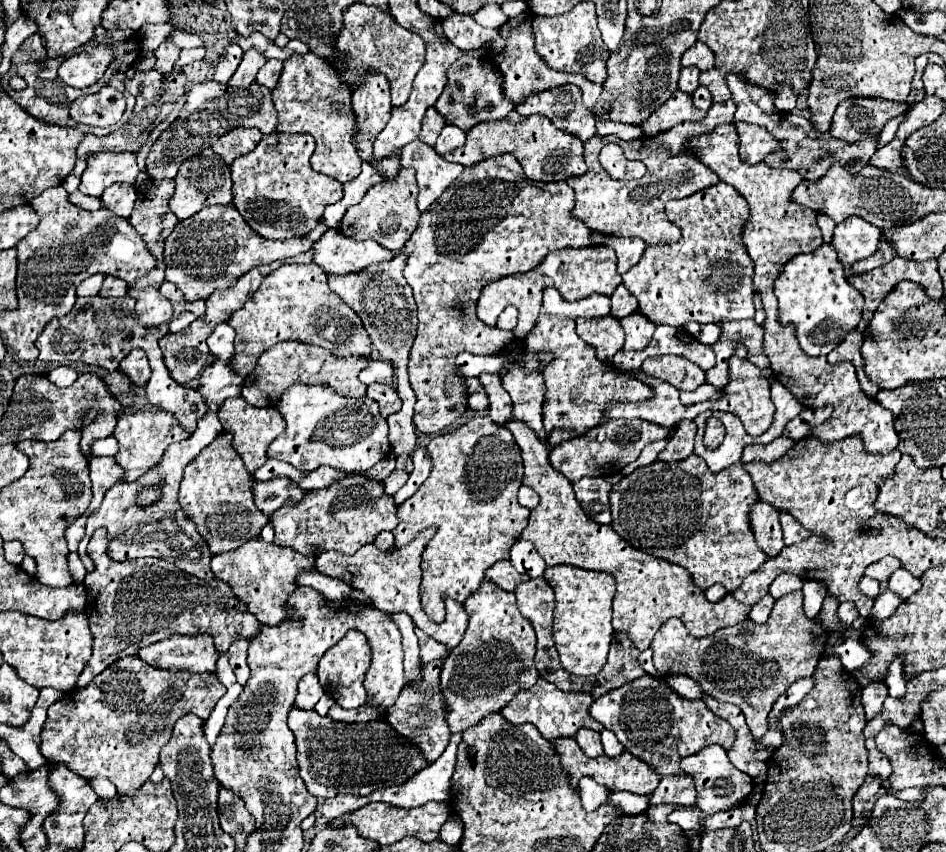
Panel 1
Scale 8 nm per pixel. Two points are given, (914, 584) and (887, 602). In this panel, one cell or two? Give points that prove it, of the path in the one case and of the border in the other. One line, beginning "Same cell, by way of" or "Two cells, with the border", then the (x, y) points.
Two cells, with the border (888, 588), (890, 588), (892, 591), (895, 591), (903, 600)

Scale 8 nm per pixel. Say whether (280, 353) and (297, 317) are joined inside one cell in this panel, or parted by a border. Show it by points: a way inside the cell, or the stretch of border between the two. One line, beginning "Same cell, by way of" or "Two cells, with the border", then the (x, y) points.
Two cells, with the border (248, 376), (256, 368), (260, 355), (276, 345), (276, 343), (299, 341), (300, 343), (317, 345), (326, 349)

